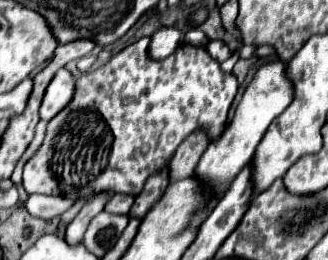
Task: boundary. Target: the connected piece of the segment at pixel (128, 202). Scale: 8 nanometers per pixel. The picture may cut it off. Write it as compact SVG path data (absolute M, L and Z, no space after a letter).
M114 194L110 198L110 204L106 204L106 212L110 212L110 214L128 214L132 204L134 204L134 196Z

